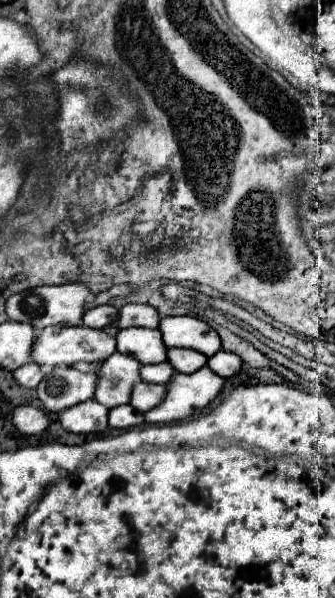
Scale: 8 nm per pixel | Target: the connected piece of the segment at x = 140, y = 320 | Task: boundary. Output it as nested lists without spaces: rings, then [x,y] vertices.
[[[124,305],[118,309],[118,317],[116,317],[116,325],[110,325],[106,331],[108,333],[118,333],[120,329],[128,329],[128,327],[150,327],[150,329],[158,329],[160,325],[160,315],[152,305]]]

